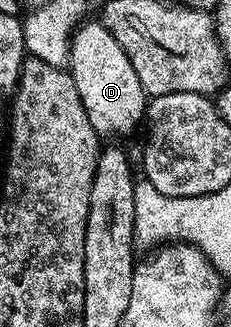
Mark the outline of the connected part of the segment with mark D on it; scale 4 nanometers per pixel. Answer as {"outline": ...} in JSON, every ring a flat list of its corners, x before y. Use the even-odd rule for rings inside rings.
{"outline":[[99,20,88,21,81,21,70,34,67,69,74,80,74,88,78,88,82,108,86,108,86,116,93,128,96,129,97,134,101,136,132,134,139,126,141,129,142,123,145,121,150,101,149,95,145,94,142,84,138,80,138,72,134,72,134,64,130,64,126,52,122,52,122,44,118,44,118,40,114,40,114,36,104,27,103,22]]}

